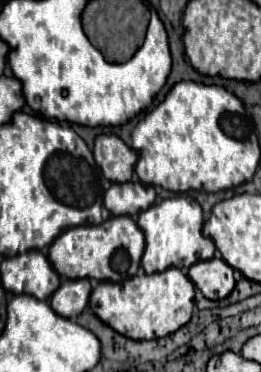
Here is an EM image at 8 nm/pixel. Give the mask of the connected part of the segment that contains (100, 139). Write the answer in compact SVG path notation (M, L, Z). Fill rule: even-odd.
M101 134L95 140L95 162L103 176L111 182L127 182L133 178L137 154L115 134Z

